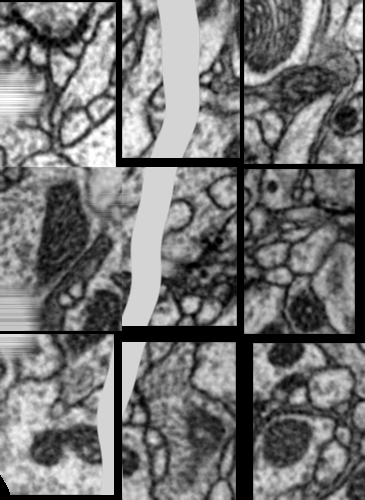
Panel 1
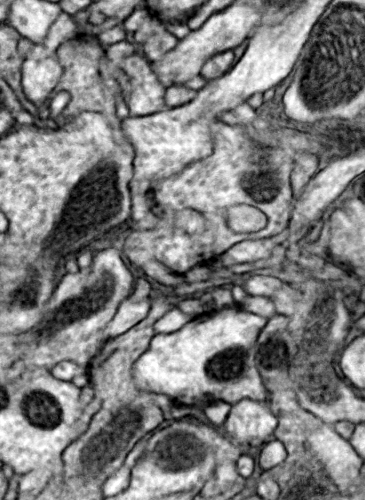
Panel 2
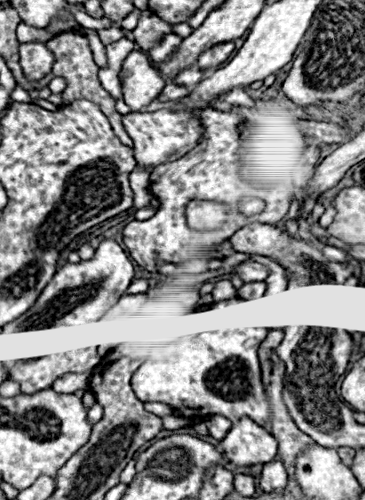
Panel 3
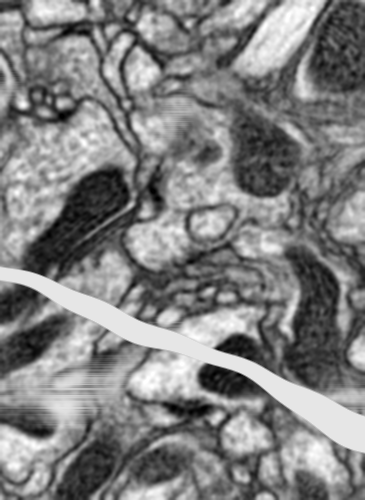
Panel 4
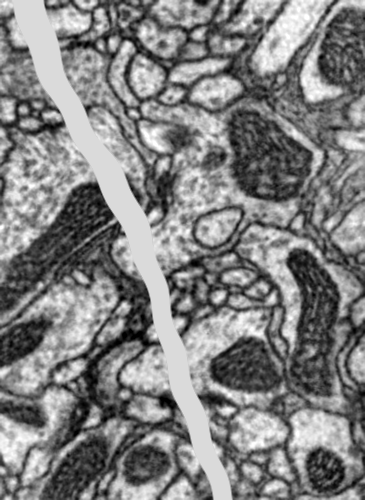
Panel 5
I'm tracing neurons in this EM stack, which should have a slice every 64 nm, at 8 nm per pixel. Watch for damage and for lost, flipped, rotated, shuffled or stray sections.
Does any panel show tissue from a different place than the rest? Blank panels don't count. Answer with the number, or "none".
none

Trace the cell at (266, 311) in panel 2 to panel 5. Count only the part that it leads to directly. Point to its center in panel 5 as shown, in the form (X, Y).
(257, 291)

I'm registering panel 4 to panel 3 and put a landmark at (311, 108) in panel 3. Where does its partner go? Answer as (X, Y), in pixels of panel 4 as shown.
(314, 112)

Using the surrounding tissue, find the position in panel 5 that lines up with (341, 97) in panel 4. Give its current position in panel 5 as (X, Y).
(346, 102)

